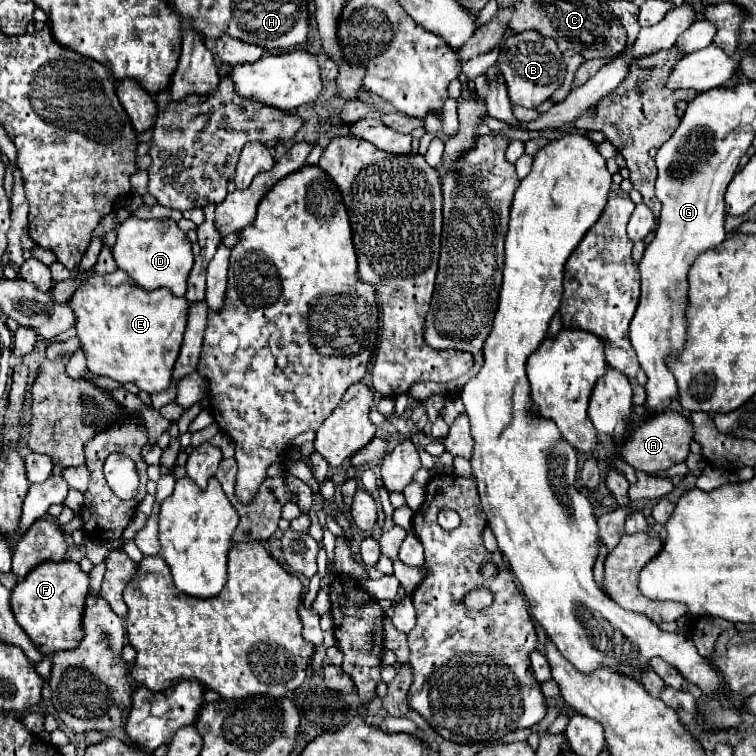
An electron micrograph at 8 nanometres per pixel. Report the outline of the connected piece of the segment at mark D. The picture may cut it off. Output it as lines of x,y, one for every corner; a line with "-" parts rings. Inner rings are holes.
127,218
117,224
117,240
111,248
111,254
117,262
117,268
127,272
127,276
147,288
155,290
159,286
169,288
175,296
183,296
187,288
187,276
193,268
193,252
187,234
177,226
175,220
141,220
141,218

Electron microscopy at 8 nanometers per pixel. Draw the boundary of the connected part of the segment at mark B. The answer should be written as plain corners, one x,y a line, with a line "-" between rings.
531,30
503,40
503,48
501,48
497,66
505,78
511,102
515,106
523,106
523,108
537,108
563,84
563,78
565,78
563,54
559,52
555,40
543,38

